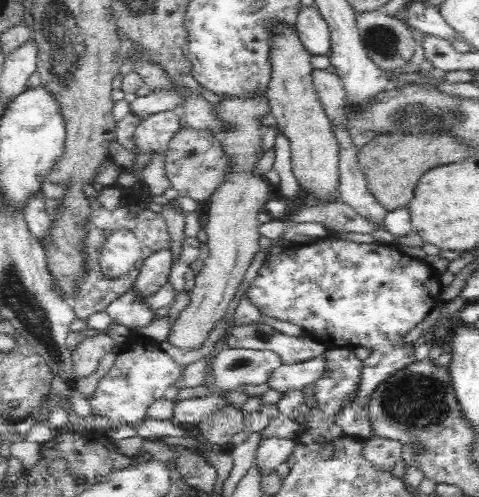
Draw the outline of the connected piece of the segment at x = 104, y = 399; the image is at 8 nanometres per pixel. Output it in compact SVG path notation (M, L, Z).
M130 329L129 341L135 343L134 346L124 347L121 353L117 353L116 359L110 371L99 381L99 385L93 393L91 403L92 414L107 417L109 421L117 421L120 424L138 424L145 419L145 413L157 399L161 399L173 383L183 379L183 372L175 361L161 347L158 350L149 351L146 347L137 342L144 342L145 339L152 340L140 333Z

